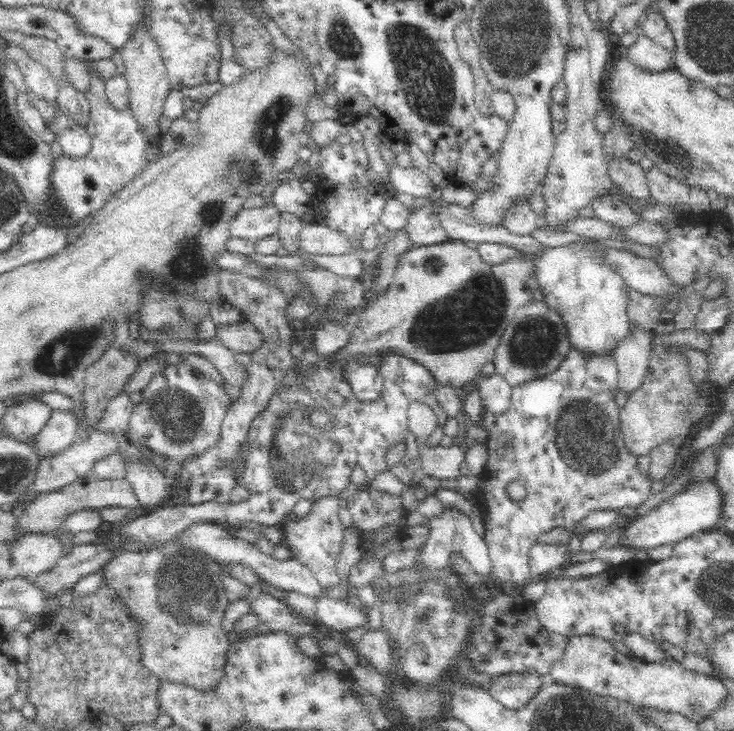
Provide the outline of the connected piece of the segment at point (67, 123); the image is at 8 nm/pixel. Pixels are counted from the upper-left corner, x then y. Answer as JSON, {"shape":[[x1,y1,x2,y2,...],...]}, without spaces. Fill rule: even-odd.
{"shape":[[59,114,57,119,46,123,55,134,55,141,60,144,64,156,83,159,92,150,91,135,72,119]]}

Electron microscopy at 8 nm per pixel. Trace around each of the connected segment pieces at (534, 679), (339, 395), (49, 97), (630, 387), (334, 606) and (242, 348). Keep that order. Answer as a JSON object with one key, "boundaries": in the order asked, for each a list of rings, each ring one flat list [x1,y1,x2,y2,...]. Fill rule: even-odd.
{"boundaries":[[[510,670,488,677,490,695,505,708,520,710,536,698,544,688,548,676,534,670]],[[393,349,378,351,376,354,361,356,350,363,374,363,379,368,384,379,385,389,378,400,373,403,364,403,354,400,351,395,352,388,342,376,346,364,344,362,328,363,320,368,319,372,311,378,305,389,292,387,289,391,274,393,268,406,252,421,247,436,251,442,251,453,244,469,242,484,250,493,244,502,219,505,213,501,200,504,180,506,164,502,161,505,150,507,150,512,136,519,126,522,123,526,129,534,137,536,143,542,154,540,168,540,182,528,186,528,192,522,212,521,228,524,243,523,248,520,257,521,266,526,278,525,285,514,292,512,294,505,300,498,318,501,323,497,338,496,338,494,350,483,350,475,355,466,360,466,365,472,366,484,370,484,378,474,390,472,397,476,406,485,414,485,424,478,421,467,421,450,423,447,433,447,439,444,443,436,443,426,449,416,444,407,432,397,432,388,436,382,432,373,418,362,396,353],[425,402,437,416,437,424,434,432,420,441,411,436,409,425,406,423,406,414,412,403],[405,442,405,451,400,454,396,462,389,464,387,454,400,443]],[[10,45,6,48,7,58,13,61,19,68,25,79,25,85,34,92,40,100,56,106,58,89,54,85,54,79,50,71,40,63,30,59,24,50,18,46]],[[634,328,632,338,624,340,616,348,613,358,617,370,616,389,626,398,636,392,644,382,652,350,650,334,652,331]],[[322,597,316,601,317,620,326,631,347,631,362,625,365,613,347,600]],[[246,320,226,322,215,326,215,336,232,353,252,353,260,345,258,331]]]}

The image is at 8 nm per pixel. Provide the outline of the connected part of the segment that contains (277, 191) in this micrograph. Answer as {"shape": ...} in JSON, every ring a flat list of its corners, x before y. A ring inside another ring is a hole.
{"shape":[[296,178,282,180,273,188,269,202,274,204,278,211,296,213,302,220,308,220,311,218,309,206,313,204,313,200,304,192,300,184,301,181]]}

